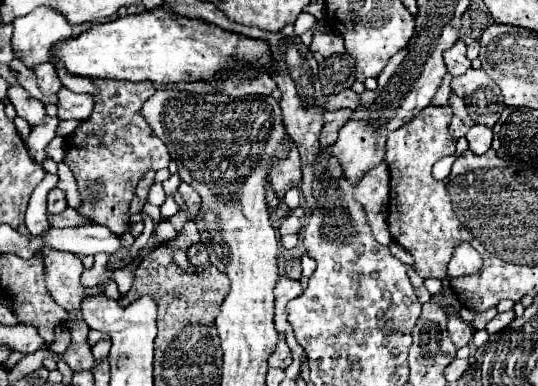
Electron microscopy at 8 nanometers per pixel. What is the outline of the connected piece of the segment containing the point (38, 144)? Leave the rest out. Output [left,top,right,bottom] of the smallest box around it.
[26,116,58,164]

